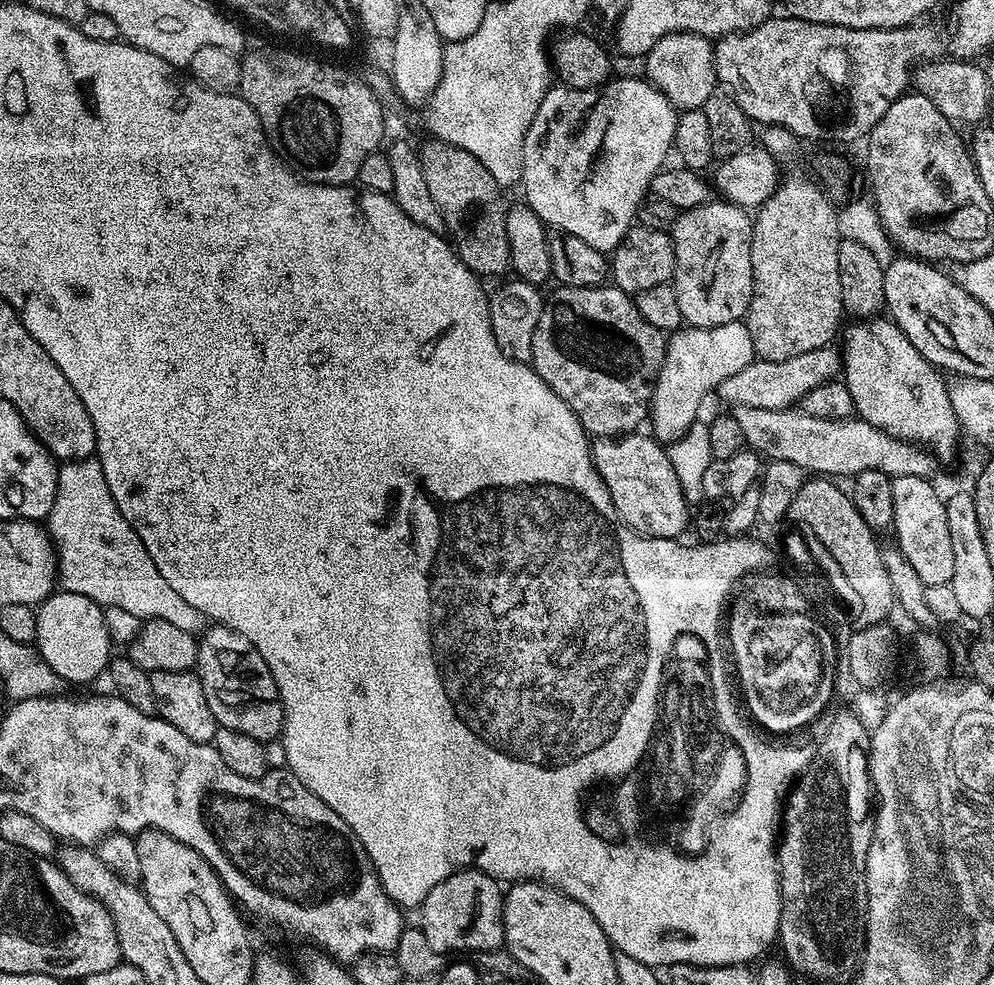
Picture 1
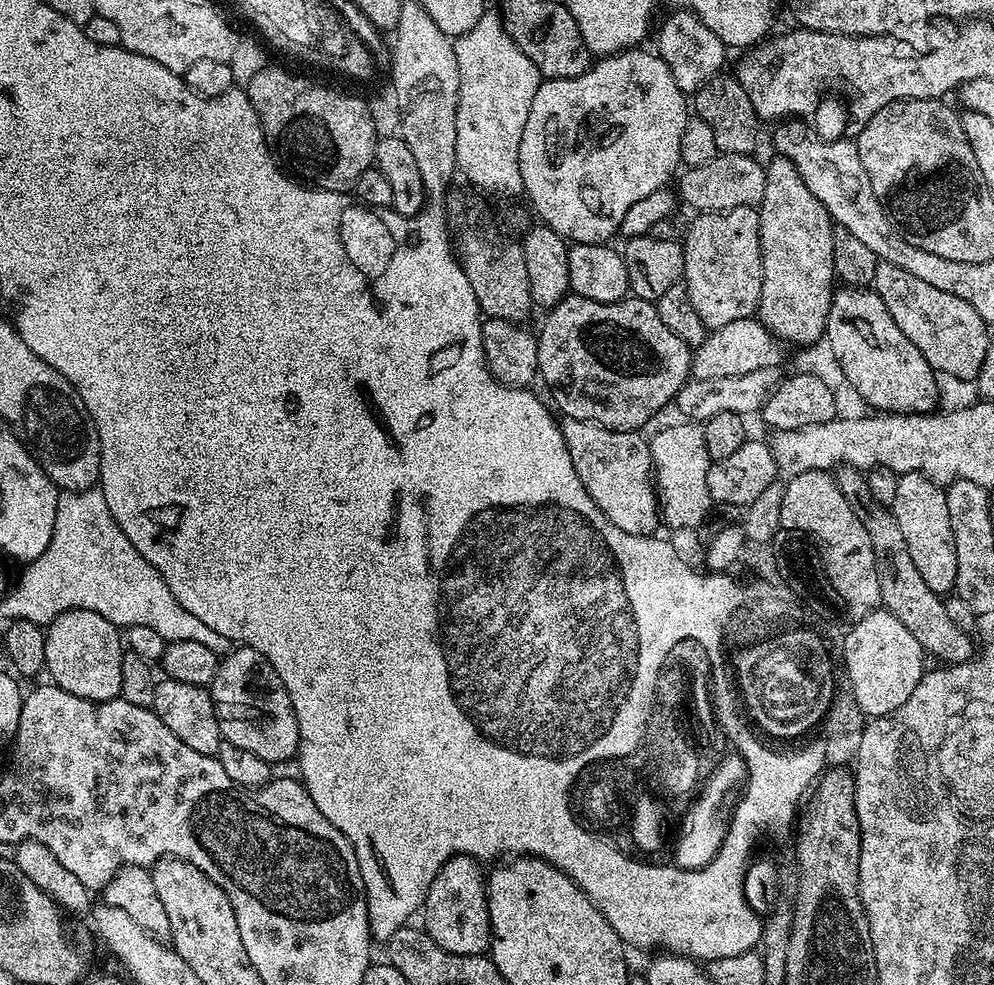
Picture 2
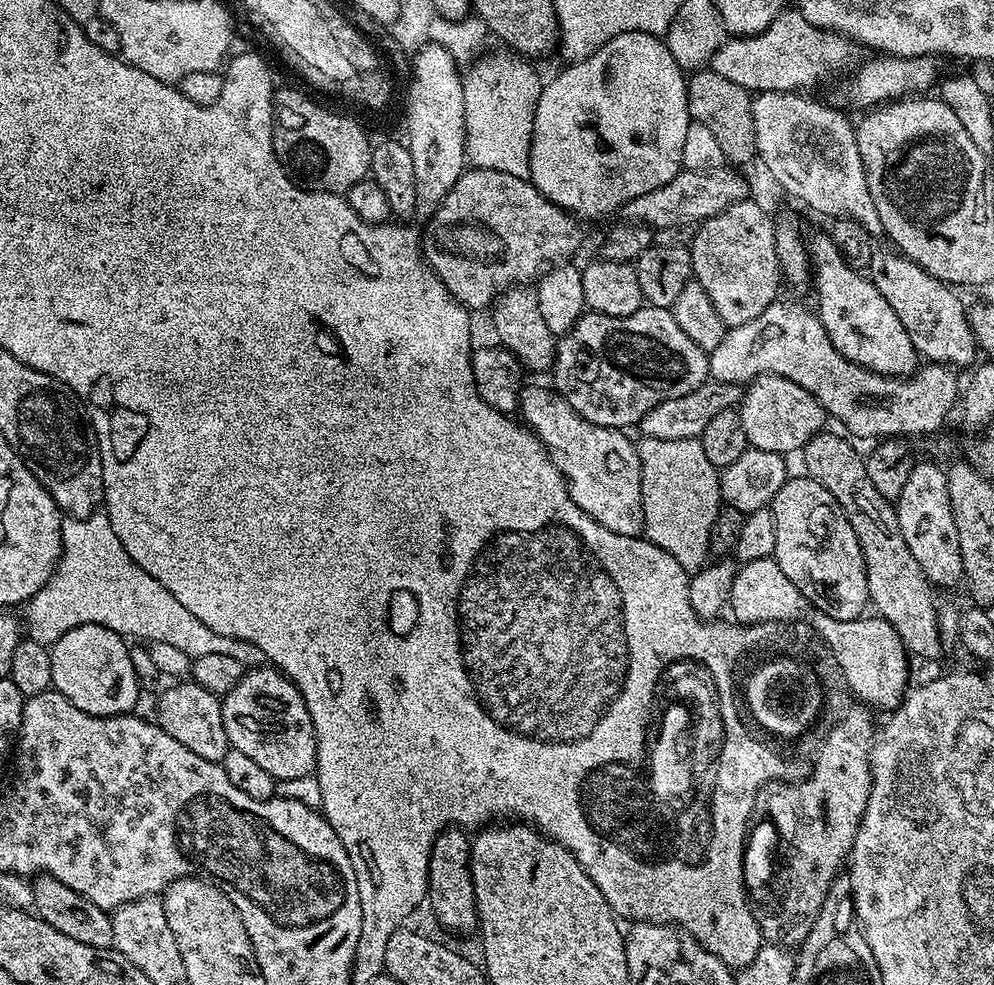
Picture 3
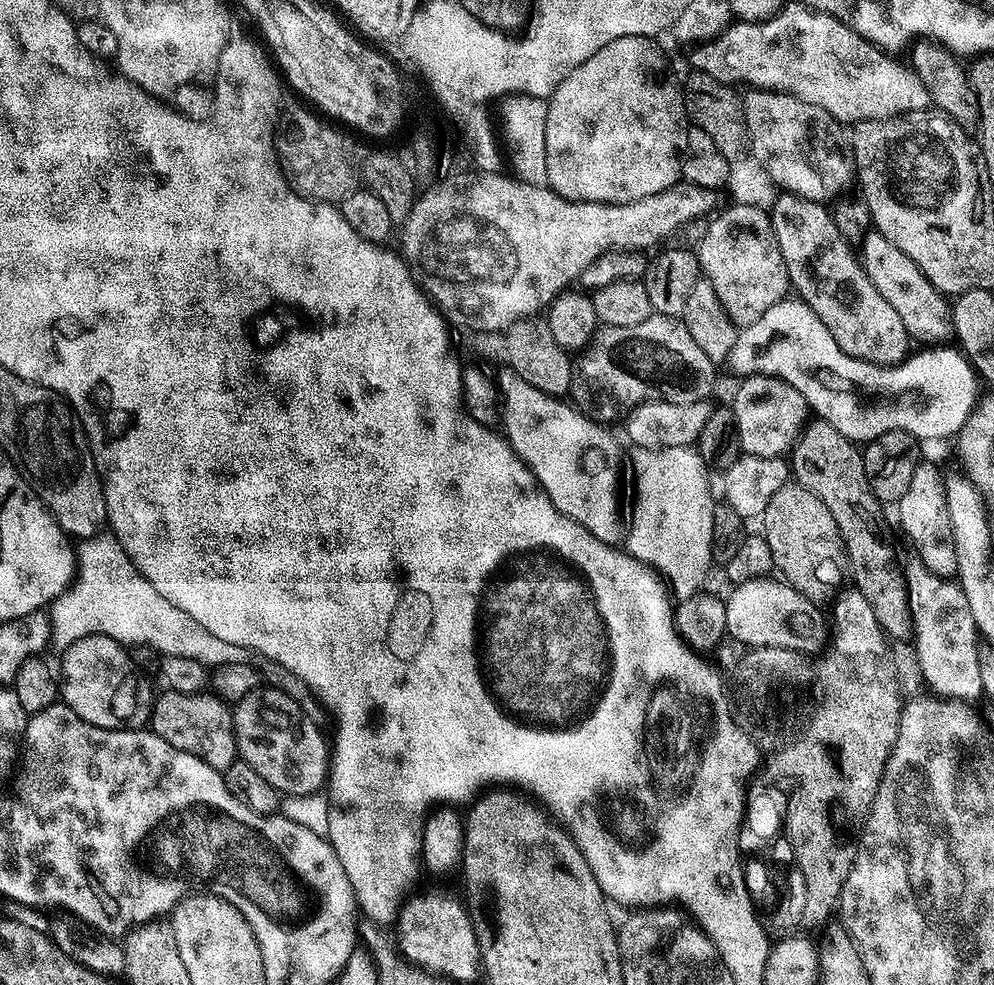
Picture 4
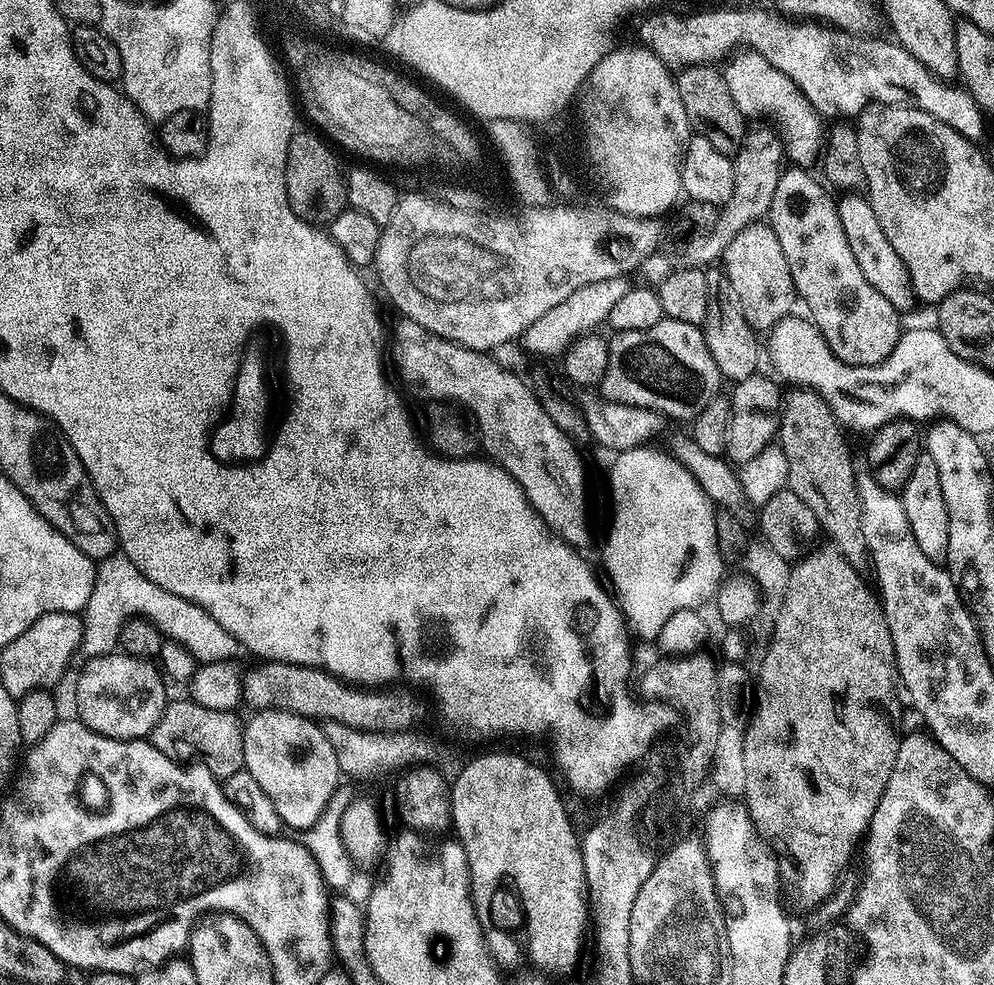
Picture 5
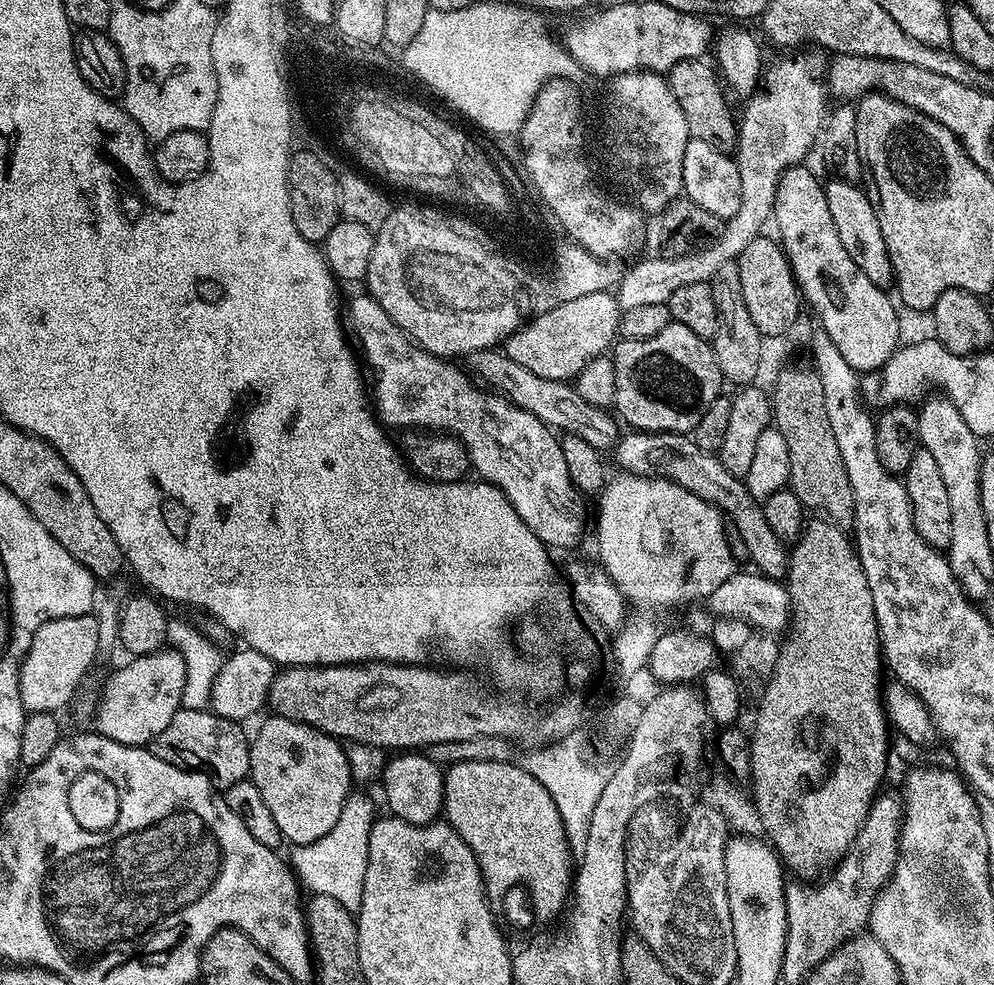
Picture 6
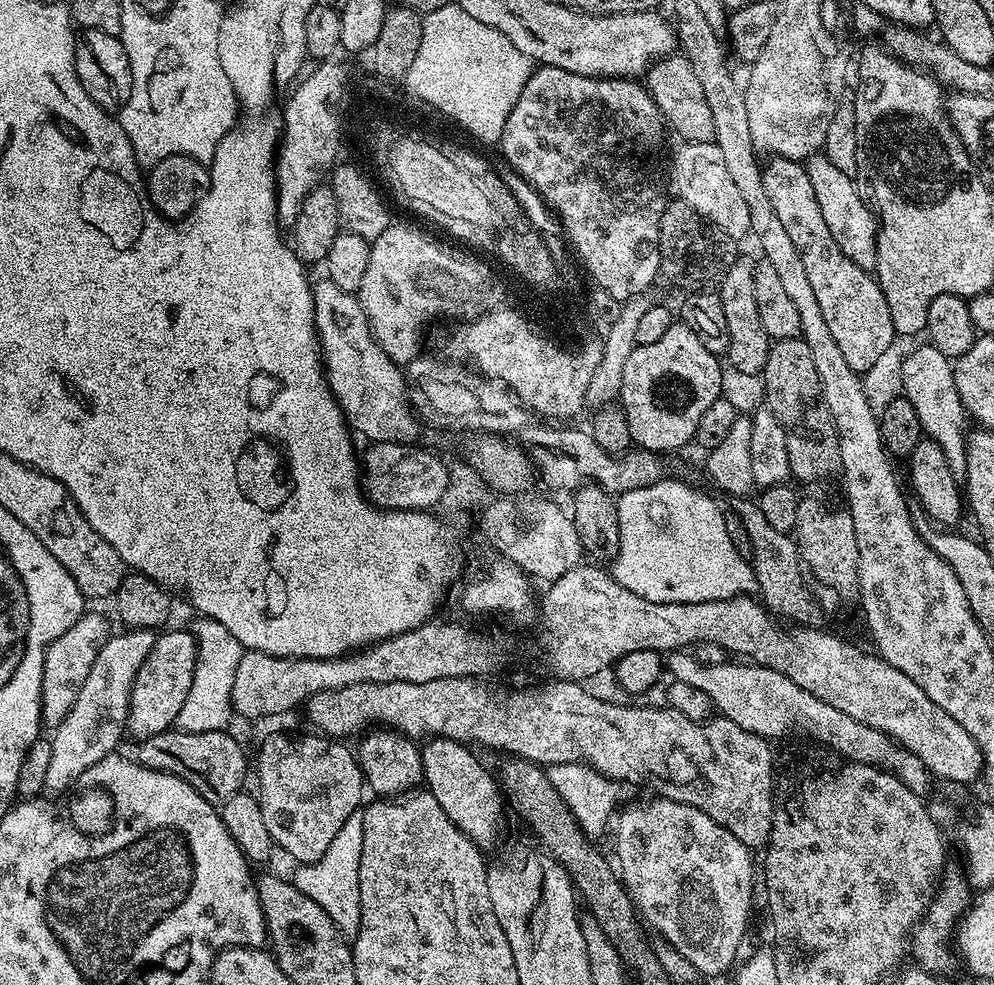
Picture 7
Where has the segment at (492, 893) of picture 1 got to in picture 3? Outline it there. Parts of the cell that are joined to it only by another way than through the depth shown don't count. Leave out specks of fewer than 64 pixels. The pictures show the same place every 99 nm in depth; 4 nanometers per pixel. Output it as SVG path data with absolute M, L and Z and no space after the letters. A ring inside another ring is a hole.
M449 826L436 837L432 853L430 854L430 866L428 867L428 894L427 907L432 907L436 920L448 932L472 932L478 928L476 919L476 895L474 894L474 882L472 881L472 841L467 831L455 826Z

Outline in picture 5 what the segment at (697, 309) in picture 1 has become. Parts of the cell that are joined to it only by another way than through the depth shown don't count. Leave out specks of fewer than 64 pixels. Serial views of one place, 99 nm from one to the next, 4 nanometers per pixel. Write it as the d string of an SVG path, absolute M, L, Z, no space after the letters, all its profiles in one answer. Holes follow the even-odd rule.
M767 222L750 224L734 234L724 250L722 267L738 298L738 306L742 306L746 322L750 322L757 333L767 333L779 320L789 316L795 309L792 307L798 304L794 278L790 278L786 254L782 254L778 234L774 234L771 224Z

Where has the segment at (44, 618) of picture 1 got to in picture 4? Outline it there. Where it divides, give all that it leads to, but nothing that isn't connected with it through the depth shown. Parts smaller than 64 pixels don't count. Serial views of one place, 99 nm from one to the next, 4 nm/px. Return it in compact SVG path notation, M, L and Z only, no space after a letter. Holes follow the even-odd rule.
M87 636L67 648L61 660L64 661L60 668L58 664L58 676L62 681L62 700L70 706L70 710L74 710L74 714L78 714L78 718L103 728L144 728L149 723L154 691L148 684L140 688L141 669L134 663L125 645L109 636Z

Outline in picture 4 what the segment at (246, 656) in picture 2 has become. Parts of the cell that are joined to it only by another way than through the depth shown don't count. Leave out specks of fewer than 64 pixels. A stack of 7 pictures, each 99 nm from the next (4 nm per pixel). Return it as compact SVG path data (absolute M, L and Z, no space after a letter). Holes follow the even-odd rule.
M273 686L261 687L234 705L232 721L239 759L254 766L254 770L258 770L258 774L262 774L277 792L284 796L308 796L325 787L330 771L330 744L324 741L322 728L307 718L293 698Z

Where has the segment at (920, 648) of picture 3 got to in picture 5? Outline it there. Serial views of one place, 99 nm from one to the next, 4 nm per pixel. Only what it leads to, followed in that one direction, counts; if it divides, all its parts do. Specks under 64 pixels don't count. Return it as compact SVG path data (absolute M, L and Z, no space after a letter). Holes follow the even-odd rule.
M799 386L788 391L782 396L778 433L780 449L786 454L788 488L814 510L823 535L832 539L831 547L857 570L867 569L870 557L862 534L862 510L856 489L858 469L852 465L852 452L844 441L845 429L817 392Z

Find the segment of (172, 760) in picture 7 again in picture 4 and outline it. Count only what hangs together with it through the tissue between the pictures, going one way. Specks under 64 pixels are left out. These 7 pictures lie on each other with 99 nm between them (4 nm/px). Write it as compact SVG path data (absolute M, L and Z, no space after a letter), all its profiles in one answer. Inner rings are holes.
M164 690L161 696L159 693L152 701L150 728L158 734L158 738L170 742L170 746L202 758L202 762L223 774L238 758L232 714L233 709L225 701L207 691L182 694Z

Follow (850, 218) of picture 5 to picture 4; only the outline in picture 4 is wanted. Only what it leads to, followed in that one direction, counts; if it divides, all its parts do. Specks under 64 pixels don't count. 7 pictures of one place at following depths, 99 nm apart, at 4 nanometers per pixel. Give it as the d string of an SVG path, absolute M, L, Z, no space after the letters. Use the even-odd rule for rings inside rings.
M868 230L859 241L858 255L866 278L874 282L874 290L878 290L878 294L882 294L882 298L886 298L898 313L898 318L902 318L902 326L906 326L913 341L921 340L921 345L936 346L949 339L949 301L926 279L922 270L918 270L918 266L914 266L898 246L894 246L894 242L887 240L881 232Z

